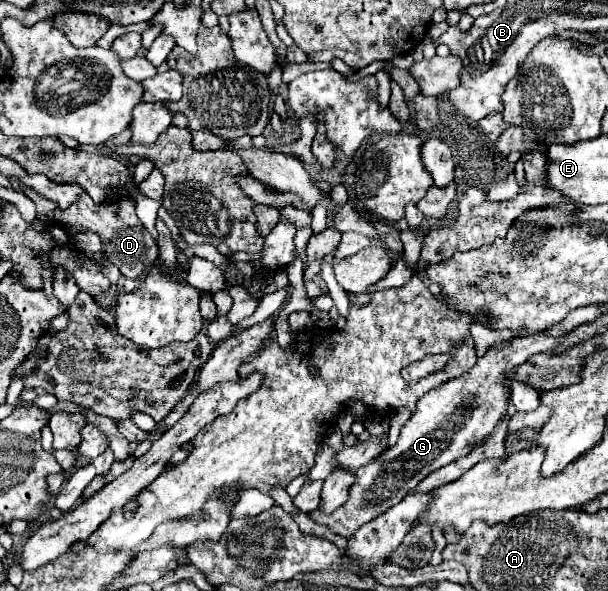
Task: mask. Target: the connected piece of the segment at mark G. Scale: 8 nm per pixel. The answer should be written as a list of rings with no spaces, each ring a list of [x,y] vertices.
[[[574,329],[560,337],[552,337],[548,333],[512,337],[504,341],[502,347],[490,347],[482,357],[478,357],[476,365],[470,371],[450,379],[440,389],[432,389],[416,403],[412,417],[400,431],[398,443],[388,449],[382,459],[370,461],[368,465],[364,465],[364,469],[356,471],[356,481],[350,489],[350,497],[340,509],[330,515],[316,509],[310,513],[310,517],[316,523],[328,525],[334,533],[346,539],[352,537],[352,533],[356,533],[356,529],[360,529],[364,523],[400,503],[406,493],[416,487],[428,473],[464,457],[478,439],[494,431],[496,423],[504,417],[504,411],[508,407],[508,391],[502,385],[506,379],[506,371],[514,369],[536,353],[564,351],[578,341],[580,335],[578,329]]]

